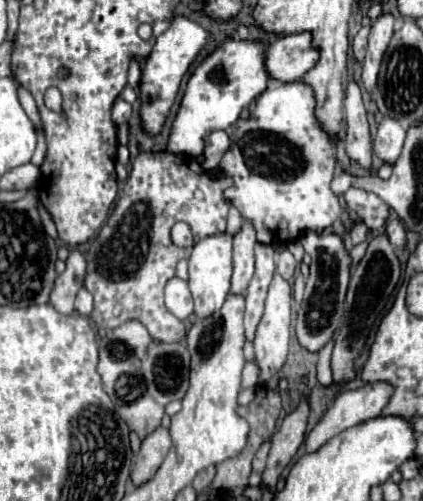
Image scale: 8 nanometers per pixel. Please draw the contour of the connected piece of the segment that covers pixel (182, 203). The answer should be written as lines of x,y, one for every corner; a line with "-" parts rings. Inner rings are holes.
168,151
160,153
140,153
134,163
132,171
126,179
122,195
108,219
102,227
98,237
90,243
86,251
88,271
84,279
84,287
94,295
94,311
92,321
98,327
114,329
128,319
138,319
146,325
150,335
164,343
178,343
186,337
186,327
180,319
176,319
164,305
164,287
176,275
176,265
180,259
190,257
190,247
182,249
170,241
170,229
174,223
184,221
190,225
194,239
204,239
208,235
218,235
226,231
226,217
228,217
228,203
222,199
222,191
228,187
228,181
212,179
202,165
188,157
188,155
174,155

